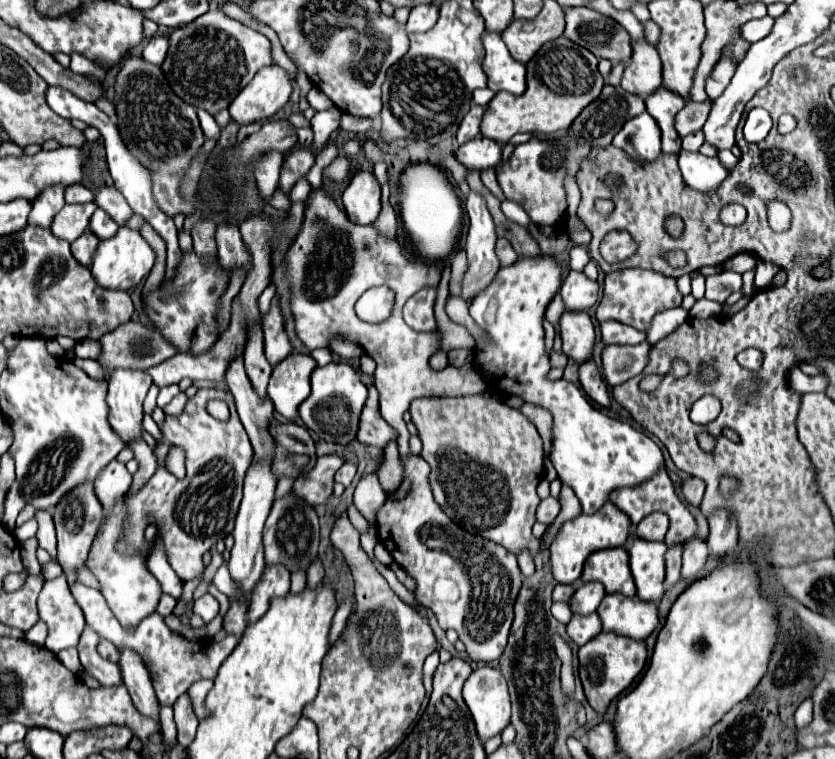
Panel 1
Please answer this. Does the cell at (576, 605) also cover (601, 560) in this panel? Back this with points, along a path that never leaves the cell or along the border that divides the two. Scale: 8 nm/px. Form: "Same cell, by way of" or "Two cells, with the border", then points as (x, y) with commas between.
Two cells, with the border (580, 582), (600, 582), (601, 584), (604, 584), (607, 594)

